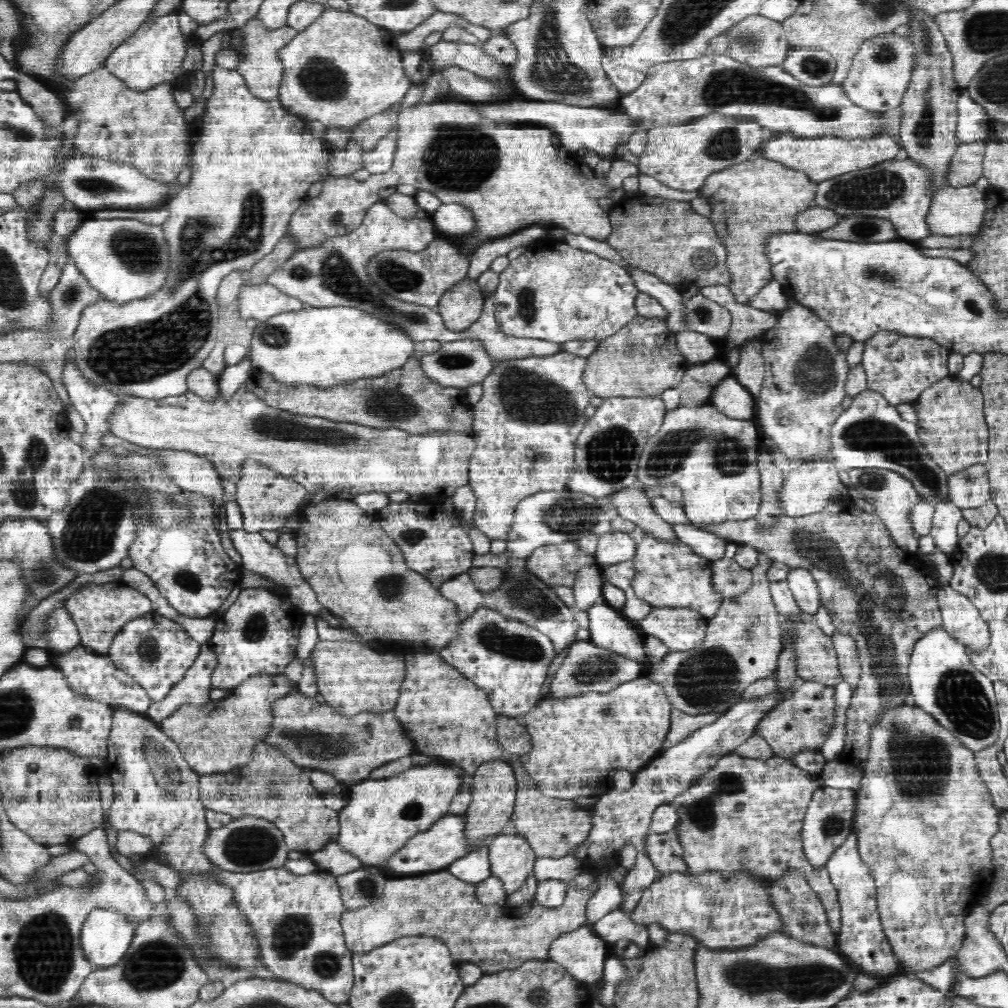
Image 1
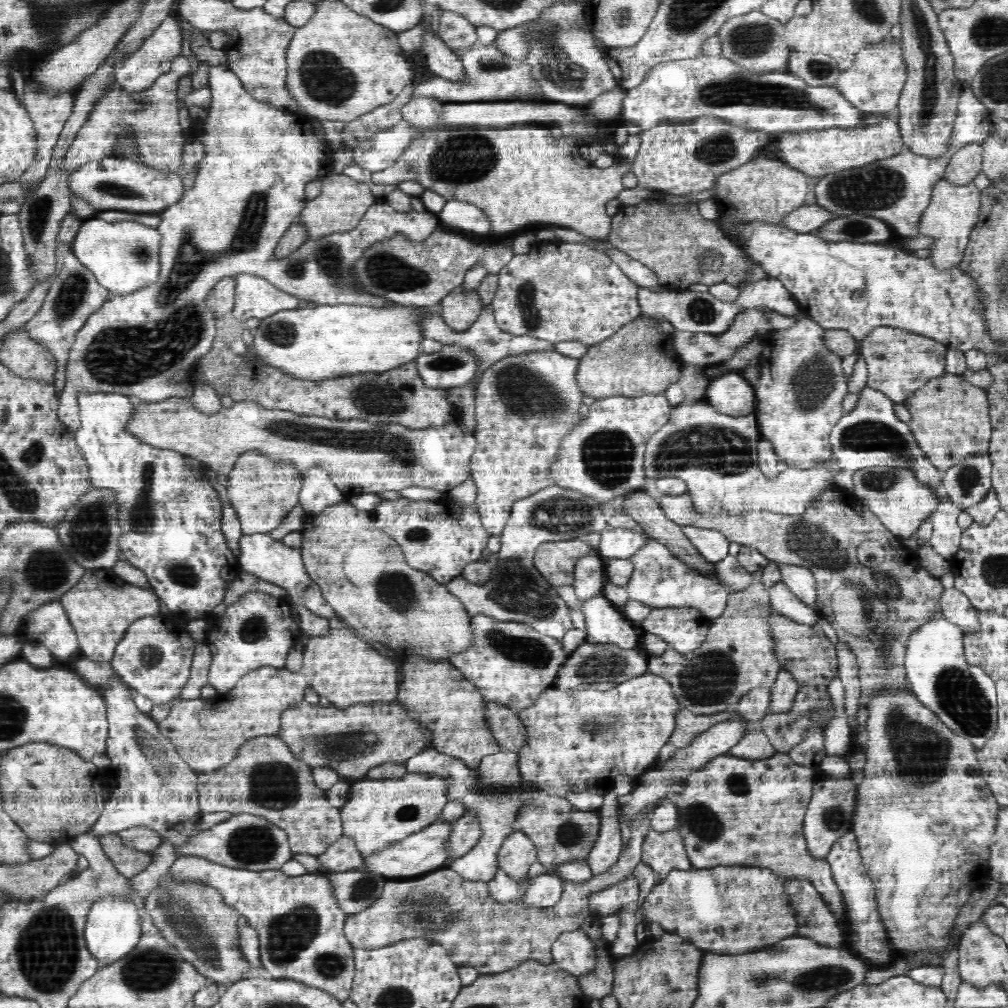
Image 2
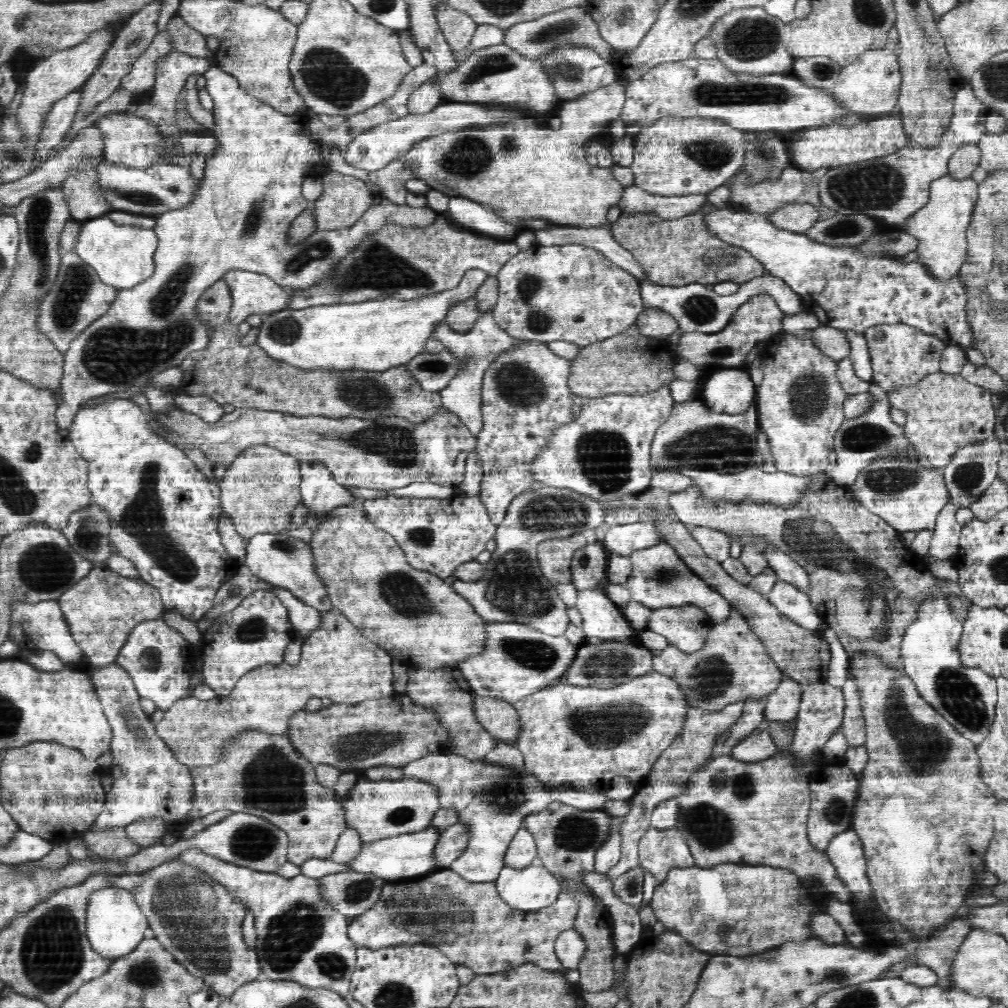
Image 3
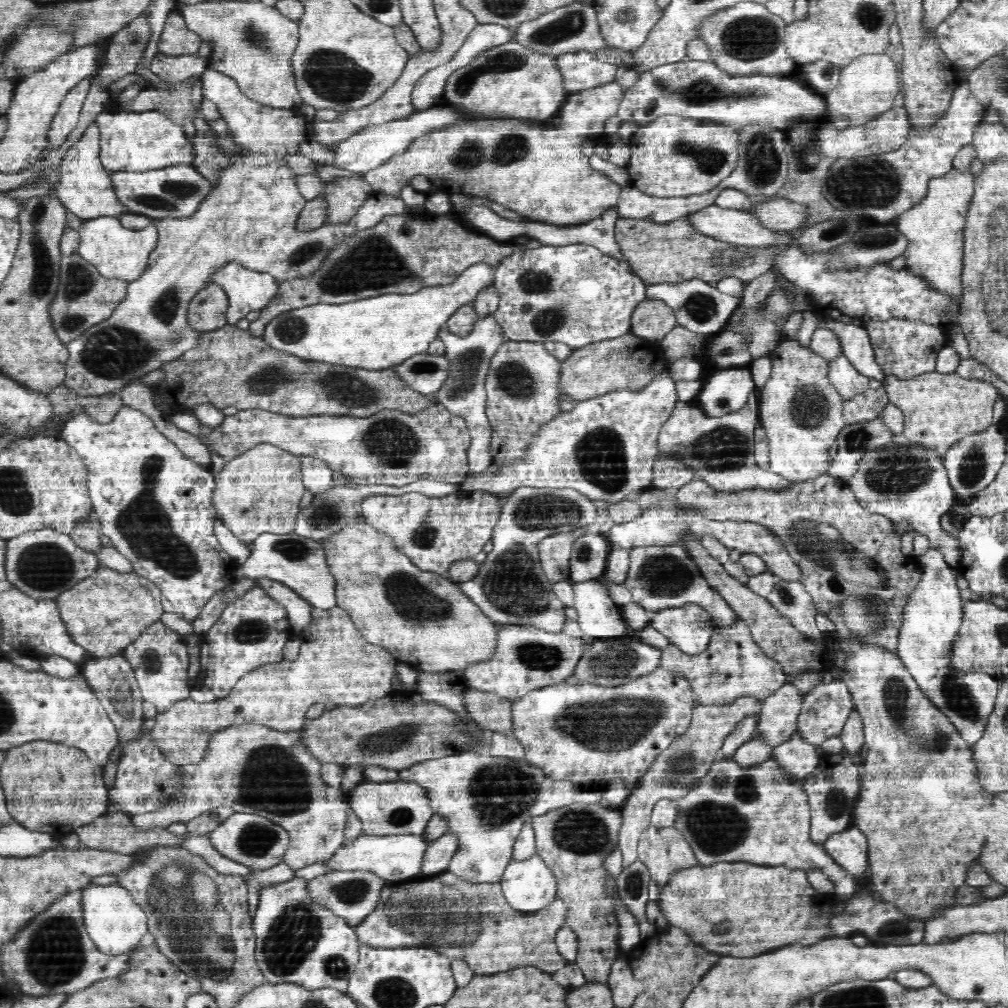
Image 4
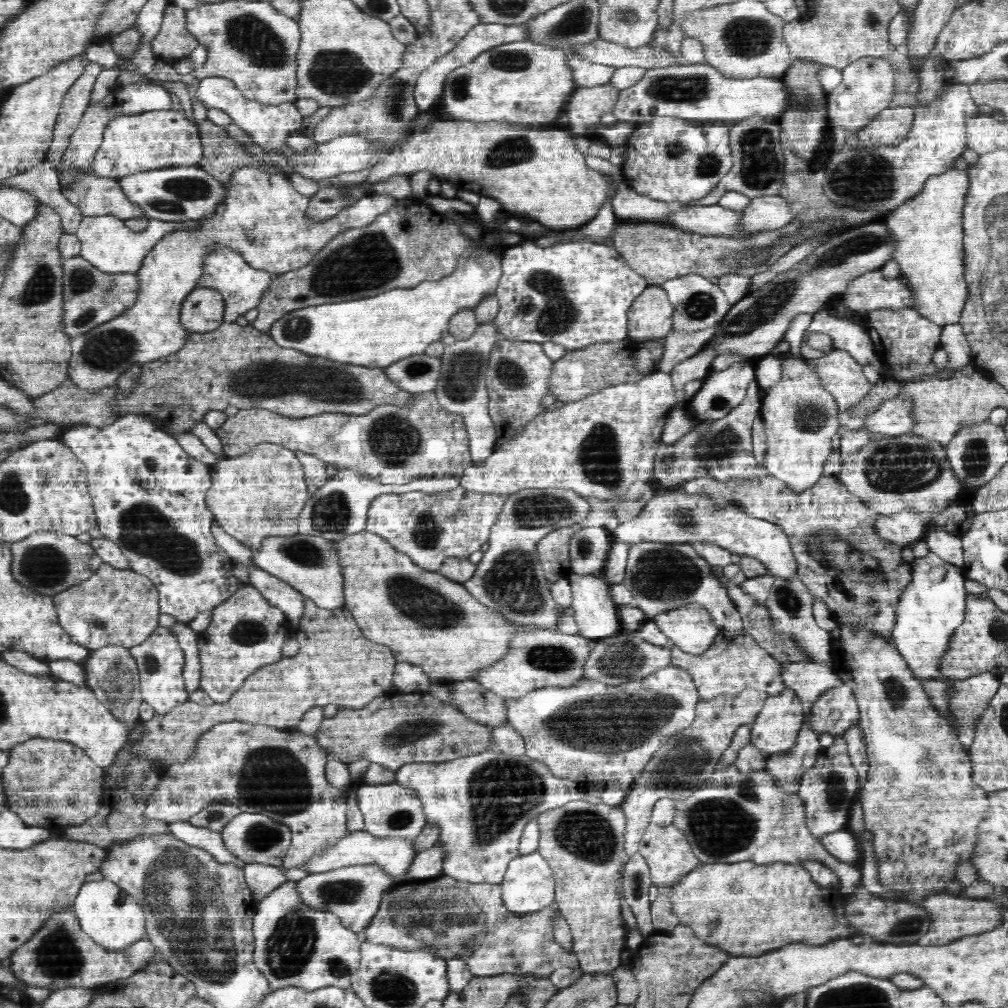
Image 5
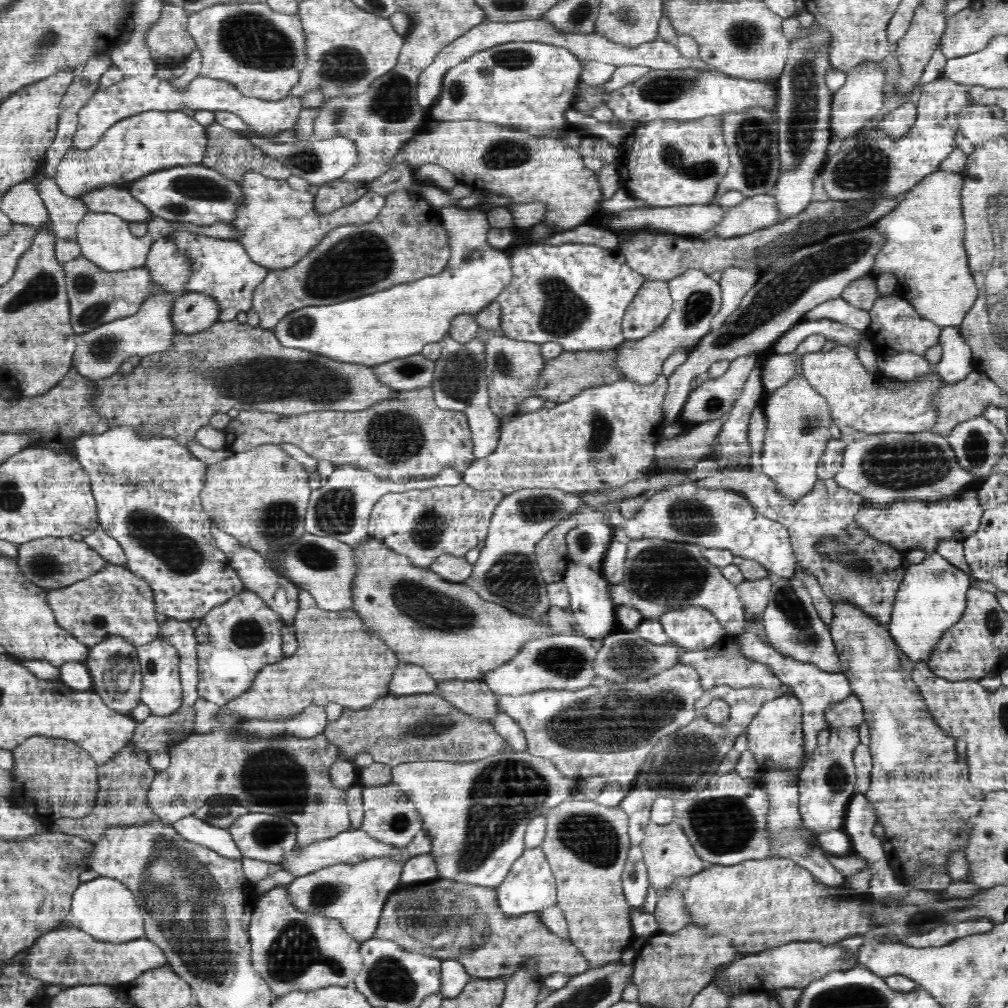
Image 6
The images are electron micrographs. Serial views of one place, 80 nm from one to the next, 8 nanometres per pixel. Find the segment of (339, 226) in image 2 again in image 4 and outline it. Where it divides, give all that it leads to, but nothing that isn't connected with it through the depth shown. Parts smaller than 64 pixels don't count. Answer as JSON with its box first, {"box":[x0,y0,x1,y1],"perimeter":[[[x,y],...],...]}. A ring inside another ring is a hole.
{"box":[322,83,624,227],"perimeter":[[[618,83],[602,84],[601,87],[589,88],[569,94],[566,104],[563,104],[560,126],[543,126],[524,124],[518,120],[476,120],[462,122],[462,124],[444,125],[442,128],[418,136],[403,153],[392,156],[386,163],[374,170],[363,173],[363,178],[331,178],[322,184],[322,195],[327,209],[325,224],[344,224],[350,222],[352,216],[360,210],[360,206],[374,193],[384,193],[388,196],[400,198],[400,190],[408,185],[414,176],[427,176],[431,180],[434,190],[449,194],[463,194],[487,198],[525,216],[530,221],[551,224],[556,227],[577,226],[598,216],[602,216],[608,208],[615,206],[618,198],[624,192],[604,173],[594,170],[590,166],[589,158],[582,153],[582,144],[590,134],[604,134],[604,124],[610,116],[618,114],[618,108],[623,96],[623,89]],[[576,106],[576,114],[570,118],[569,110]]]}

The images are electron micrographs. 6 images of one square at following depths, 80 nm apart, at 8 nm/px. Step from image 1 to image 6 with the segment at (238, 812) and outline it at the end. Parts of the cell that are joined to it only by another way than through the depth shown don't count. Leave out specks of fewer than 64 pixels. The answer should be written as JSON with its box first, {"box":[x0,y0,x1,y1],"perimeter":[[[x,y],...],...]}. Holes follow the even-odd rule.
{"box":[148,731,351,852],"perimeter":[[[228,731],[210,735],[194,735],[181,742],[169,754],[167,770],[155,776],[148,791],[148,807],[152,814],[170,823],[182,817],[194,815],[214,796],[229,796],[250,813],[283,816],[296,825],[296,844],[292,849],[298,852],[312,841],[326,840],[351,828],[349,807],[345,791],[334,786],[330,779],[330,768],[340,759],[344,759],[343,750],[332,744],[326,734],[312,738],[258,738],[240,739],[228,735]]]}

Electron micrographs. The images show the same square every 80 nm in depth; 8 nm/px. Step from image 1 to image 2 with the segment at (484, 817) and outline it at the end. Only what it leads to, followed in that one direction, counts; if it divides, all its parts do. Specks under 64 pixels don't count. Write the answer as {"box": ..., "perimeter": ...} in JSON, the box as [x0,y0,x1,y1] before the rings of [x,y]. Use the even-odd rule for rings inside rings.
{"box":[448,751,523,863],"perimeter":[[[499,751],[498,753],[485,756],[479,765],[481,770],[480,785],[485,787],[492,783],[495,786],[515,787],[523,780],[518,767],[520,756],[512,751]],[[466,812],[452,824],[452,832],[448,838],[448,855],[450,855],[448,863],[470,852],[478,838],[479,823],[475,820],[473,813]]]}

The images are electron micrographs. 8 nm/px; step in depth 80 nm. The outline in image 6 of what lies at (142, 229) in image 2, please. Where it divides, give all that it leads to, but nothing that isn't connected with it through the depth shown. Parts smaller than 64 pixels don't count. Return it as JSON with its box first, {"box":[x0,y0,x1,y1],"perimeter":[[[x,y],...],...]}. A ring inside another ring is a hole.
{"box":[75,212,236,272],"perimeter":[[[87,212],[84,218],[78,223],[75,240],[80,245],[82,256],[93,261],[98,267],[107,272],[117,272],[143,267],[149,260],[148,254],[152,244],[158,239],[166,238],[172,229],[183,229],[206,233],[208,236],[218,239],[233,239],[236,235],[236,228],[226,222],[216,222],[212,226],[198,227],[192,223],[166,222],[162,218],[152,217],[146,221],[148,232],[141,237],[134,236],[129,229],[129,222],[124,221],[120,216],[110,212]]]}

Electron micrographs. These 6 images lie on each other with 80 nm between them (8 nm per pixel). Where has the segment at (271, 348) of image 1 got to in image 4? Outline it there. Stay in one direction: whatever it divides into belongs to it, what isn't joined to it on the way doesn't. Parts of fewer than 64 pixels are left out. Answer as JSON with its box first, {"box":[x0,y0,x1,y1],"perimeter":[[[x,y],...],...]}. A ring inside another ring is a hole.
{"box":[263,262,497,370],"perimeter":[[[478,262],[468,266],[454,282],[446,285],[424,286],[416,293],[384,293],[368,300],[344,304],[314,304],[285,312],[266,326],[263,337],[273,348],[293,353],[302,360],[318,360],[326,364],[342,364],[370,370],[390,369],[411,356],[426,353],[429,344],[441,334],[450,316],[465,304],[472,303],[482,291],[494,285],[497,266]]]}

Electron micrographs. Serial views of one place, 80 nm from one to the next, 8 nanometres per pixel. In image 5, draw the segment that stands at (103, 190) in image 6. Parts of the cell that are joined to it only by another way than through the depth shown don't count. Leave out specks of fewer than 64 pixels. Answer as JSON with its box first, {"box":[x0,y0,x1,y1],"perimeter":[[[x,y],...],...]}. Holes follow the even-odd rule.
{"box":[61,174,145,221],"perimeter":[[[82,174],[76,183],[61,187],[61,193],[86,216],[116,216],[123,221],[145,217],[145,212],[132,204],[117,180]]]}

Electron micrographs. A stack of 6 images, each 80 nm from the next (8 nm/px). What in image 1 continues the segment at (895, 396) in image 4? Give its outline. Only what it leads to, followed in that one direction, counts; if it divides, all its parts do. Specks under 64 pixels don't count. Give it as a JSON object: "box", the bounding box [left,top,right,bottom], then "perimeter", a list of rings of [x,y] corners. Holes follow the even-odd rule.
{"box":[912,374,989,475],"perimeter":[[[951,374],[932,385],[912,402],[918,411],[918,436],[932,460],[947,475],[962,472],[975,464],[985,465],[988,460],[989,428],[980,388],[974,388],[965,380],[957,380]]]}

